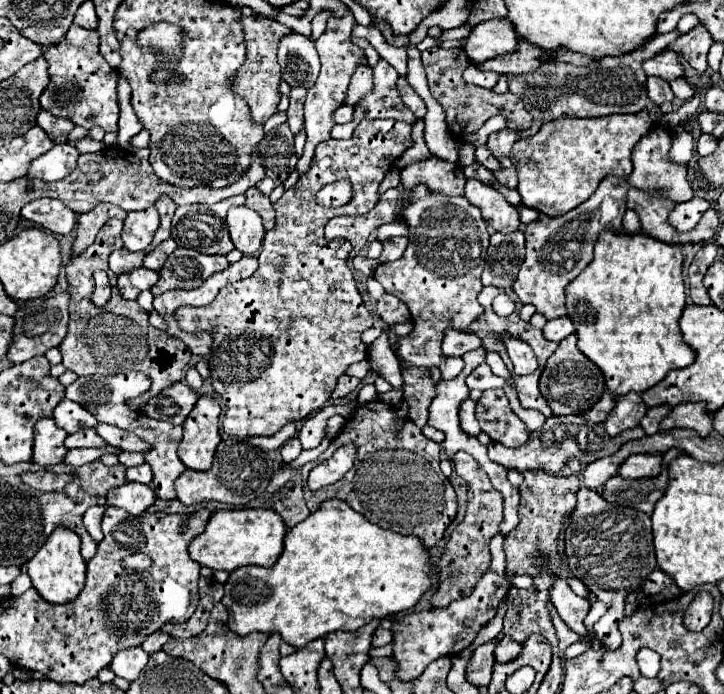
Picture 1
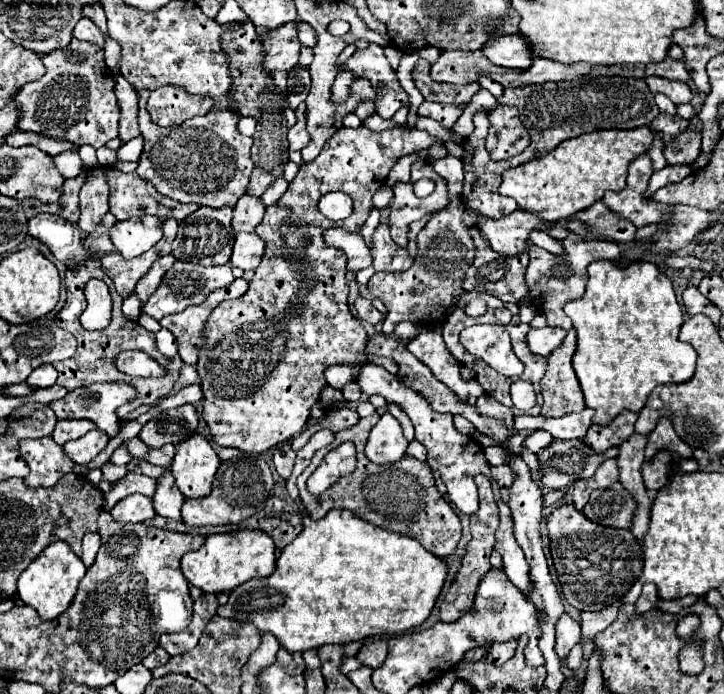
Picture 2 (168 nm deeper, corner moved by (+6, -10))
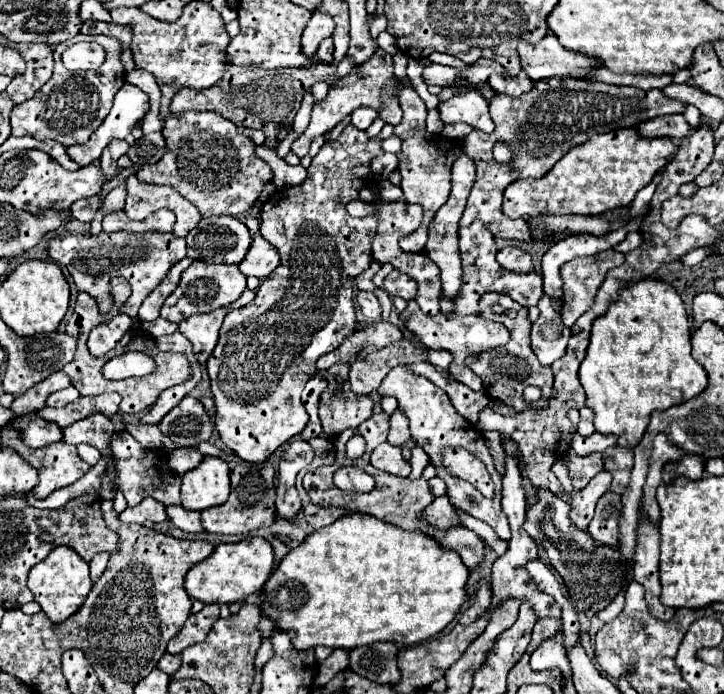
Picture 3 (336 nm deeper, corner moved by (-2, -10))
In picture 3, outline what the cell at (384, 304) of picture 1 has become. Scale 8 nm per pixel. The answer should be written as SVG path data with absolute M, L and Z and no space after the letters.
M359 292L357 294L357 304L359 304L361 312L367 316L369 322L379 322L381 320L381 306L379 306L379 302L373 294Z

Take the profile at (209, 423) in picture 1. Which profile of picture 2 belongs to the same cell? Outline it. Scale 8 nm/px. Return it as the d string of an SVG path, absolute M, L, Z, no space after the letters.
M193 434L193 438L187 438L175 448L171 474L181 494L185 498L205 498L211 494L213 478L221 464L211 444L201 434Z

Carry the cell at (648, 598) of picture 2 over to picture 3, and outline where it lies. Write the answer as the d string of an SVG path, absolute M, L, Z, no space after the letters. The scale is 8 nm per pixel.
M639 504L639 526L637 526L637 546L633 558L633 578L645 586L645 598L649 610L659 620L669 620L675 614L675 608L667 608L661 604L661 584L659 584L659 524L651 522L651 518L643 512L643 504Z

